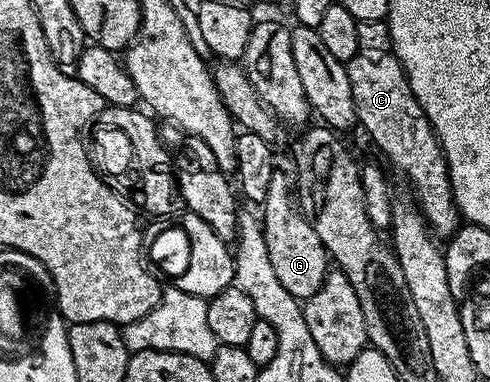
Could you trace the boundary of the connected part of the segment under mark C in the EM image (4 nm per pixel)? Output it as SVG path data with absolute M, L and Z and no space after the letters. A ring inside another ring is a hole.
M359 52L345 65L352 83L358 124L364 126L389 162L410 182L411 193L435 237L453 236L460 227L460 217L451 190L446 156L427 115L416 102L402 64L392 54L375 56Z

